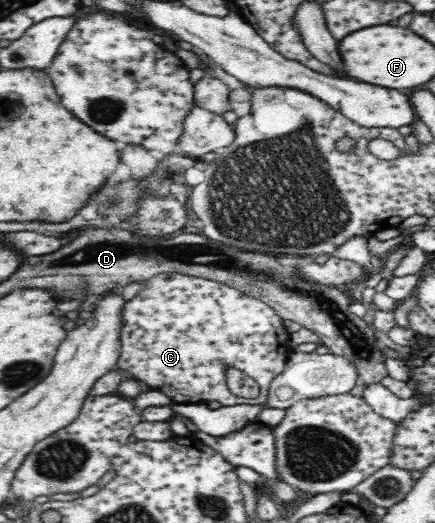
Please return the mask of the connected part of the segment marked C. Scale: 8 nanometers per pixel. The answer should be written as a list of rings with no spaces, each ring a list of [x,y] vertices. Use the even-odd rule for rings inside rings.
[[[165,271],[151,275],[145,286],[123,308],[121,356],[116,370],[145,382],[149,389],[165,393],[175,403],[215,400],[223,406],[262,406],[267,402],[272,380],[283,372],[291,348],[290,334],[284,329],[282,318],[261,299],[211,279]],[[225,365],[235,365],[256,380],[260,388],[259,396],[246,399],[233,394],[226,383]]]

